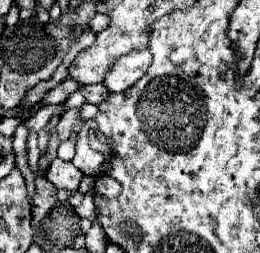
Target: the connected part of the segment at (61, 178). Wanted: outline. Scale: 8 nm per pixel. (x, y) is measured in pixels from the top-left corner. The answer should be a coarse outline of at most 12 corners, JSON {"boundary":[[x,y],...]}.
{"boundary":[[53,159],[47,179],[57,189],[77,191],[83,173]]}

